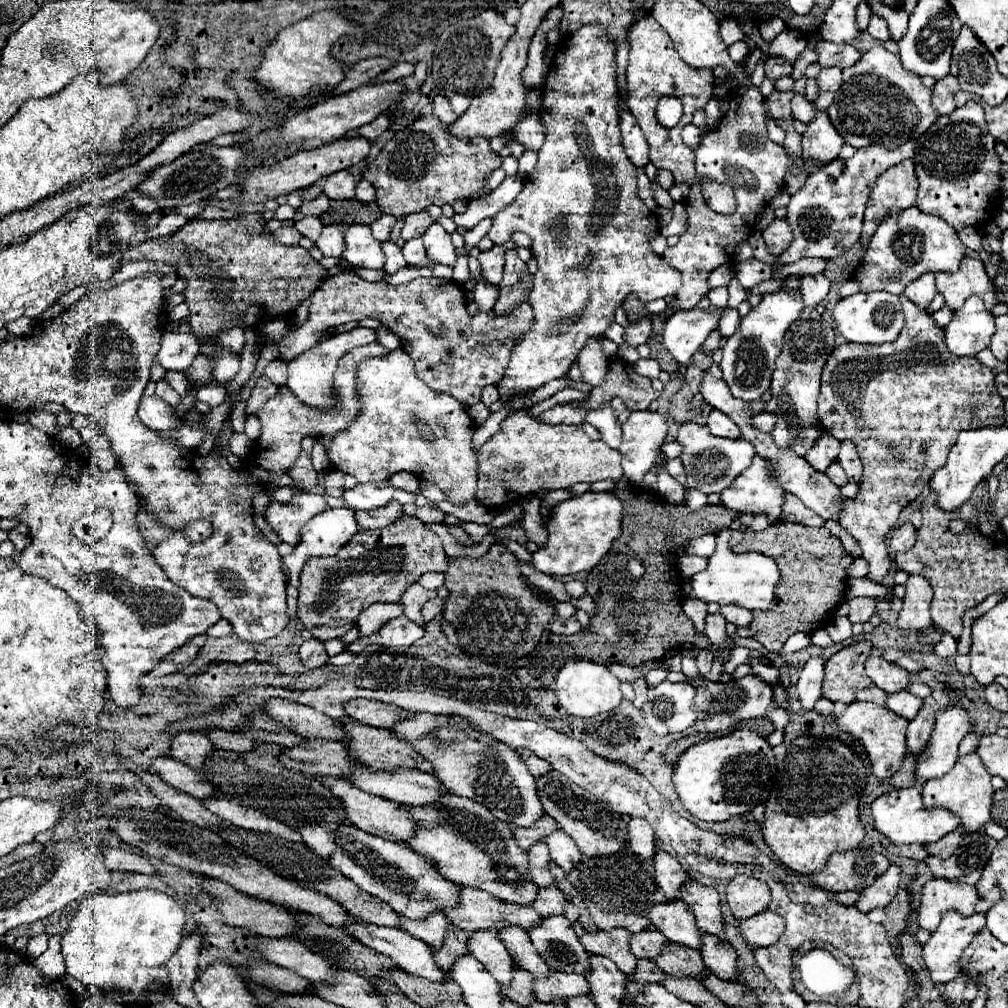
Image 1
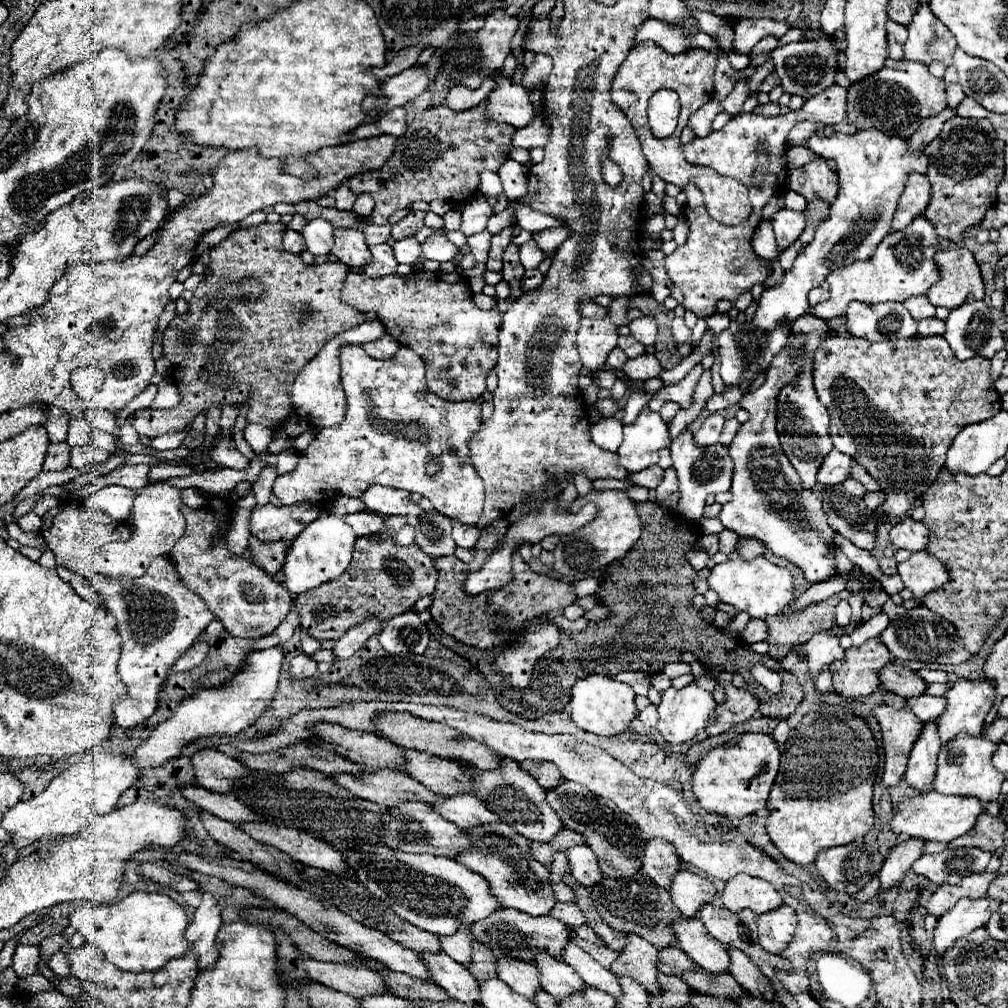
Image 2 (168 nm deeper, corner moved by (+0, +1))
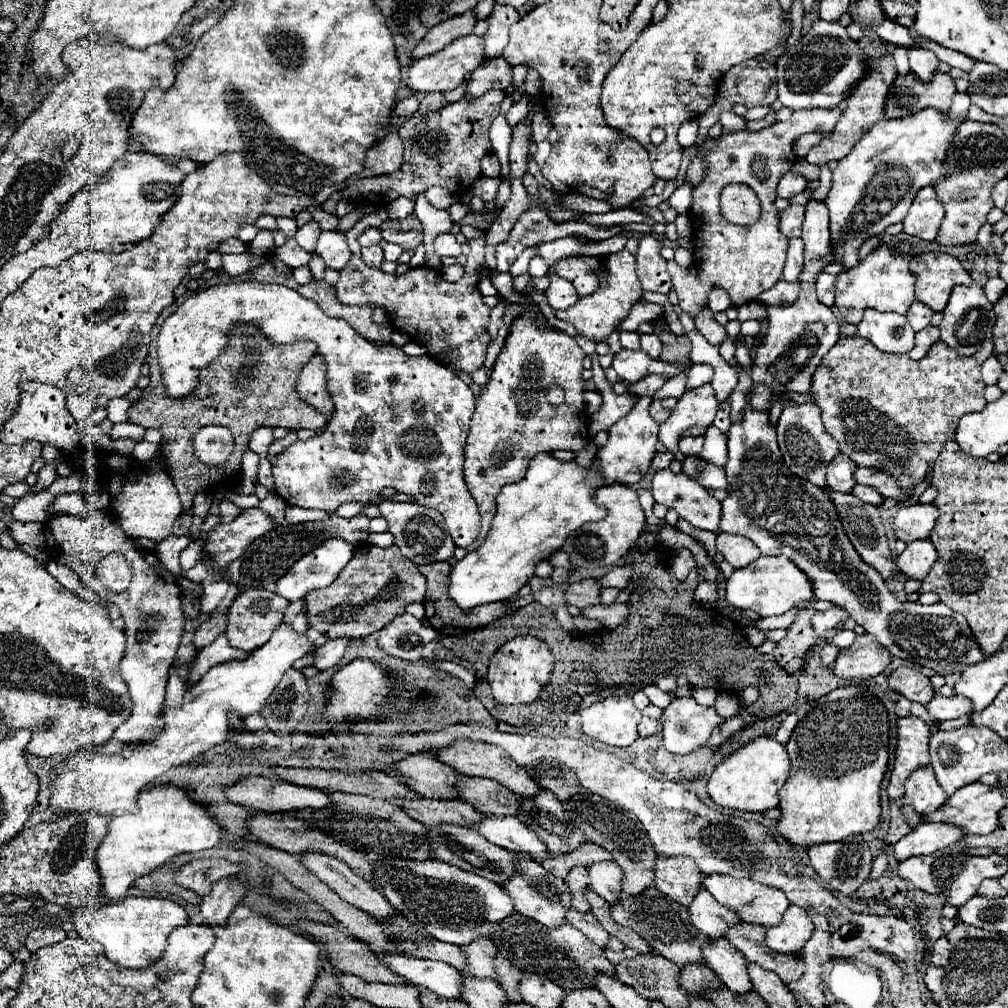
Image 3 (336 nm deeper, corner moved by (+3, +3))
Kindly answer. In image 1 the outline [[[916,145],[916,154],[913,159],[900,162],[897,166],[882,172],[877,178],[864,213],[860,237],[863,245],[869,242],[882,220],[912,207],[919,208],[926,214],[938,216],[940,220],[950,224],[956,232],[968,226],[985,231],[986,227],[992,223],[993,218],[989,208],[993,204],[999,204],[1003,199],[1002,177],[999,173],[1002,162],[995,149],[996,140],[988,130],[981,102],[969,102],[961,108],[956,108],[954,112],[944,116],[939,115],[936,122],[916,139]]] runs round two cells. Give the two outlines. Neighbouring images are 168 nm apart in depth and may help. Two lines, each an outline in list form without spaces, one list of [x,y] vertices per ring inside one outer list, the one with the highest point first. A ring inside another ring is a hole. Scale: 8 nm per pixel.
[[[969,102],[961,108],[956,108],[954,112],[939,115],[936,122],[916,139],[916,145],[916,154],[912,159],[918,179],[916,208],[945,220],[956,232],[968,226],[985,231],[993,219],[989,208],[1003,199],[1002,177],[999,173],[1002,162],[995,149],[996,140],[988,130],[981,102]]]
[[[912,159],[882,172],[869,195],[862,223],[860,241],[869,242],[882,220],[899,214],[907,208],[916,207],[918,179]]]

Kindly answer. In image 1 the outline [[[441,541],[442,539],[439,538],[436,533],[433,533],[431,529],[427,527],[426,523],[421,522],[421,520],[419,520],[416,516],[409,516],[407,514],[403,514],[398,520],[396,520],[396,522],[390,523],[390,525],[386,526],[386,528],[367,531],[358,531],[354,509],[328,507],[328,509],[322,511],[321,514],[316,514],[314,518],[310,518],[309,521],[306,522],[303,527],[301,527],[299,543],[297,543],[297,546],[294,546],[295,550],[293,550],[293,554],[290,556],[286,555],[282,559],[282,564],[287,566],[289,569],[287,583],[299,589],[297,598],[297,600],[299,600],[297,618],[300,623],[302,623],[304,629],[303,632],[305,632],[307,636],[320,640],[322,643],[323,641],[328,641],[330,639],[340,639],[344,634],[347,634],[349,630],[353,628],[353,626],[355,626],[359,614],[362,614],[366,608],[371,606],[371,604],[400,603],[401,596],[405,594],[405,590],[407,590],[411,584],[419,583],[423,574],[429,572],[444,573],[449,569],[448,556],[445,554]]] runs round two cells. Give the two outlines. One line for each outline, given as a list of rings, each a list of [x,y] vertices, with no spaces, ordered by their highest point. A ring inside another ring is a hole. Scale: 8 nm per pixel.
[[[328,507],[321,514],[316,514],[314,518],[310,518],[300,530],[300,539],[297,546],[294,546],[293,554],[286,555],[282,559],[282,564],[287,566],[289,573],[287,575],[287,583],[295,588],[299,587],[300,575],[309,559],[314,557],[332,557],[337,555],[338,550],[350,538],[358,532],[358,526],[355,519],[354,509]]]
[[[403,514],[396,522],[378,530],[358,531],[345,546],[332,557],[314,557],[305,564],[298,587],[297,618],[303,632],[316,640],[340,639],[355,626],[357,617],[375,603],[396,604],[411,584],[419,583],[421,576],[429,572],[444,573],[449,569],[442,539],[416,516]]]

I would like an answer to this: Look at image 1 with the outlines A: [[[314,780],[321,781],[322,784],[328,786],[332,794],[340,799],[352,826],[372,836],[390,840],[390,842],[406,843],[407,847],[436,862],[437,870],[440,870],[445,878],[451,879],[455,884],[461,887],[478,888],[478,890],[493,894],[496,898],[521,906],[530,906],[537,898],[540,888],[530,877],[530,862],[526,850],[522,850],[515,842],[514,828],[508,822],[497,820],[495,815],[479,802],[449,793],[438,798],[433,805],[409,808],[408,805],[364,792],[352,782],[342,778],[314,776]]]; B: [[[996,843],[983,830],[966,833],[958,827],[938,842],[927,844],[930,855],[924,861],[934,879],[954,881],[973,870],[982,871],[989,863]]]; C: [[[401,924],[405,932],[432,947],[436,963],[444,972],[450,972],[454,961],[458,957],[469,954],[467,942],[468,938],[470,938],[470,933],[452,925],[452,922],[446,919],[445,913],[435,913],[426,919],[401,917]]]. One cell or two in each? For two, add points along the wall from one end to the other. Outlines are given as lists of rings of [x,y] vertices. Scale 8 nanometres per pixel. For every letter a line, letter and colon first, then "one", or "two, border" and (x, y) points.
A: two, border (409, 808), (409, 813), (417, 823), (417, 828), (406, 843)
B: two, border (968, 833), (950, 856), (941, 858), (937, 855), (930, 855)
C: two, border (451, 924), (446, 931), (442, 945), (433, 949)

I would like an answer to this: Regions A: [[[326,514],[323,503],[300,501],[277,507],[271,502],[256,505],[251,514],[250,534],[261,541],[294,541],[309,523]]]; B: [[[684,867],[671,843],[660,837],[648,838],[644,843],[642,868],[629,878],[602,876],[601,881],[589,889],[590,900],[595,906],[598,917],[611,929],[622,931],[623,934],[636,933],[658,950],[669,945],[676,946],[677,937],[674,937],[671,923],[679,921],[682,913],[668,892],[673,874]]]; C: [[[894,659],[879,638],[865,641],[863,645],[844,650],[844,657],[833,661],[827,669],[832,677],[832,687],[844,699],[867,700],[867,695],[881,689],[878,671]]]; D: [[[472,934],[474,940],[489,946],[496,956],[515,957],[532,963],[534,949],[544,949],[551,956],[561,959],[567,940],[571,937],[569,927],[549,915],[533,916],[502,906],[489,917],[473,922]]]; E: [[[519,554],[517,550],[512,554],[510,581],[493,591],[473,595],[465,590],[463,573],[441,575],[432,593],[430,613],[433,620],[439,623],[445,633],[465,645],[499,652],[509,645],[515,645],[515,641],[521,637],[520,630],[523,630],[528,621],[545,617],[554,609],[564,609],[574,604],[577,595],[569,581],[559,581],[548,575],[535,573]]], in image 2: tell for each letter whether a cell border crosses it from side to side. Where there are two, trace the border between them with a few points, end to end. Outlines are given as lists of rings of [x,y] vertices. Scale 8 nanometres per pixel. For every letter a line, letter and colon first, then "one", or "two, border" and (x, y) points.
A: one
B: two, border (641, 870), (654, 880), (667, 892)
C: one
D: one
E: one

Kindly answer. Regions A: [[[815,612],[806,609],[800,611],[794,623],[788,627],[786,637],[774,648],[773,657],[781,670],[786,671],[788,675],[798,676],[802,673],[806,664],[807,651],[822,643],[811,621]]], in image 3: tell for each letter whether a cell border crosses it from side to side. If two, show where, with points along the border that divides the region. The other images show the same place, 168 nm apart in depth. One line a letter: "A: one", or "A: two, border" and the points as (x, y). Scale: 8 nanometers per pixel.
A: one

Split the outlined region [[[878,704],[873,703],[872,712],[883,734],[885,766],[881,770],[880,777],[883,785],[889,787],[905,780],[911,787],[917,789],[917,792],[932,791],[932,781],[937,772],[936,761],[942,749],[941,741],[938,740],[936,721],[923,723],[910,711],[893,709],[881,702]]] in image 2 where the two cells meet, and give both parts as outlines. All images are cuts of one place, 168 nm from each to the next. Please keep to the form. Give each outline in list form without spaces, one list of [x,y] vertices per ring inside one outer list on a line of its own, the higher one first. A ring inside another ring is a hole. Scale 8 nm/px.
[[[881,702],[878,704],[873,703],[872,712],[883,734],[885,766],[880,780],[889,787],[904,780],[910,749],[921,733],[923,722],[910,711],[893,709]]]
[[[936,721],[923,723],[921,733],[910,749],[904,774],[906,783],[917,789],[917,792],[932,791],[932,781],[937,772],[936,761],[941,749]]]

